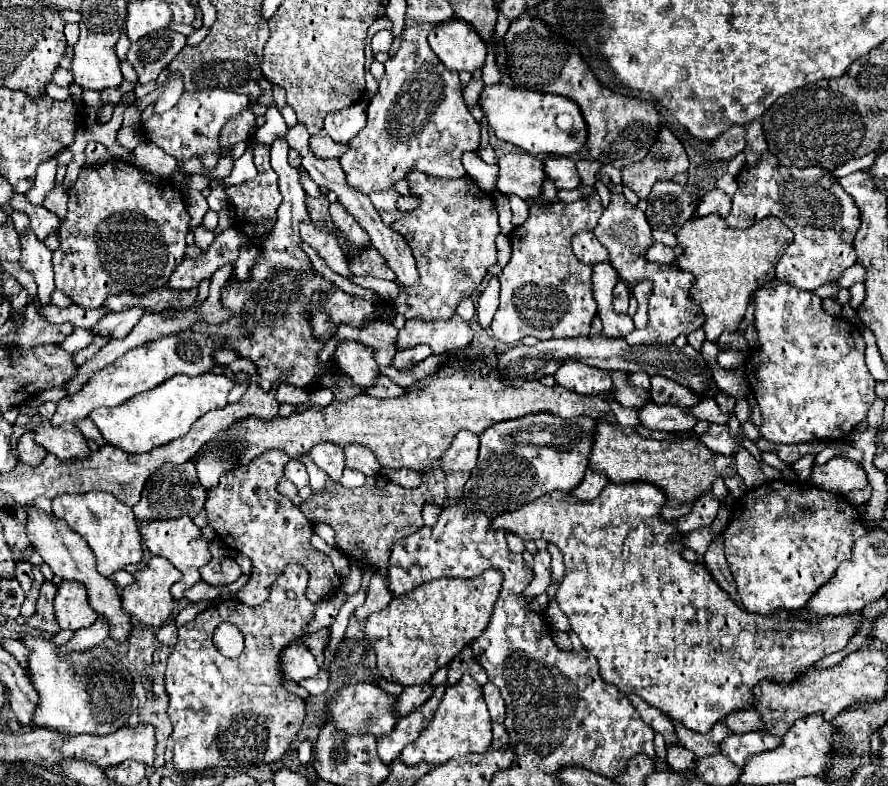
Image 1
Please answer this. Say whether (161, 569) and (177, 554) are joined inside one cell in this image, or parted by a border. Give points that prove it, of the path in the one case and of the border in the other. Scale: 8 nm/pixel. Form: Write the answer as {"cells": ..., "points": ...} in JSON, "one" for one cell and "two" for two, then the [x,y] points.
{"cells":"two","points":[[153,555],[169,560],[174,565],[174,568],[181,572],[180,580],[170,590],[173,599]]}

